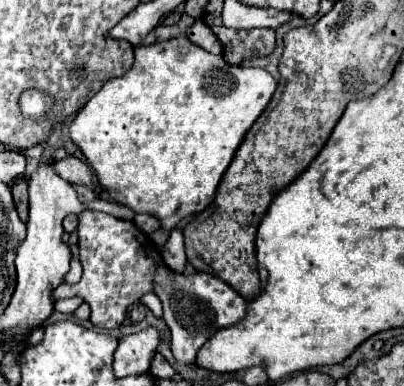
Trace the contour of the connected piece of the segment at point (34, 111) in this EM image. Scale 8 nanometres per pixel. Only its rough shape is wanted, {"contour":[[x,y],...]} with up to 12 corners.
{"contour":[[36,89],[24,91],[22,115],[40,119],[54,99]]}

